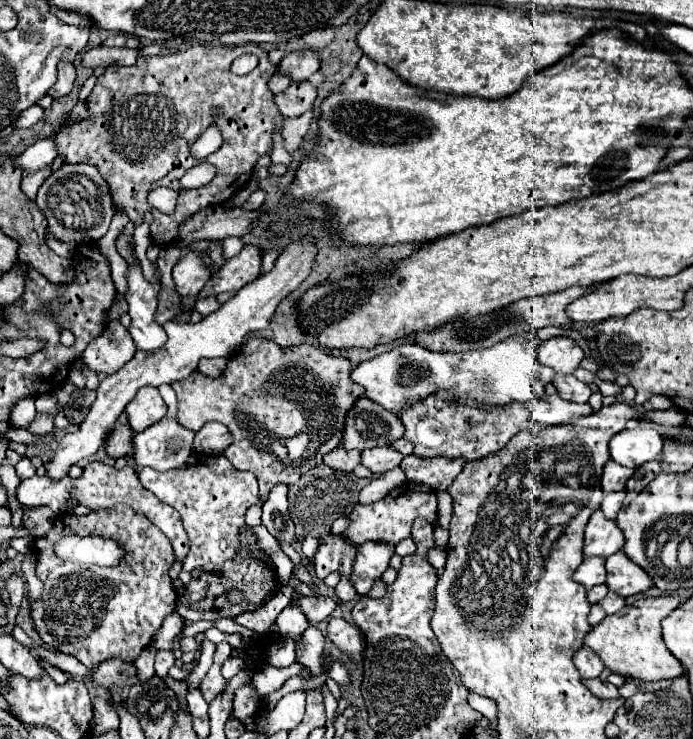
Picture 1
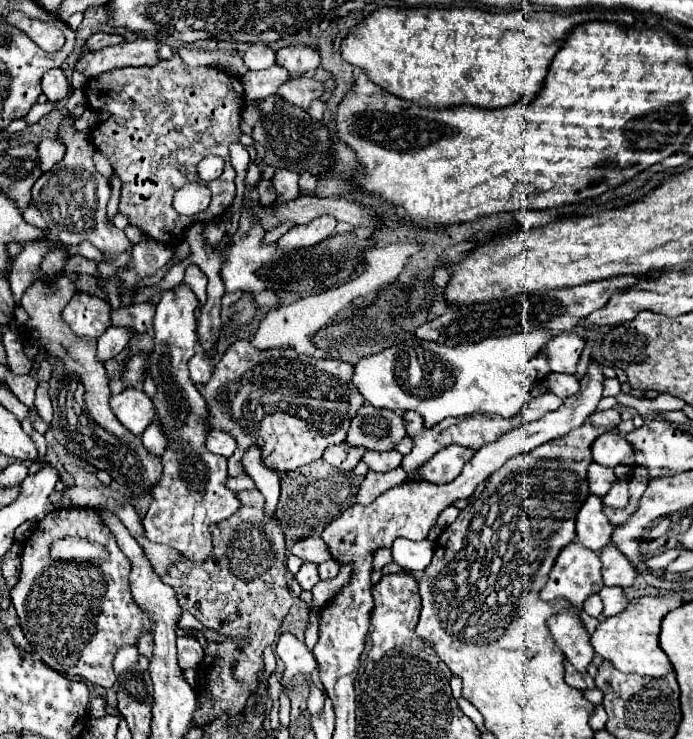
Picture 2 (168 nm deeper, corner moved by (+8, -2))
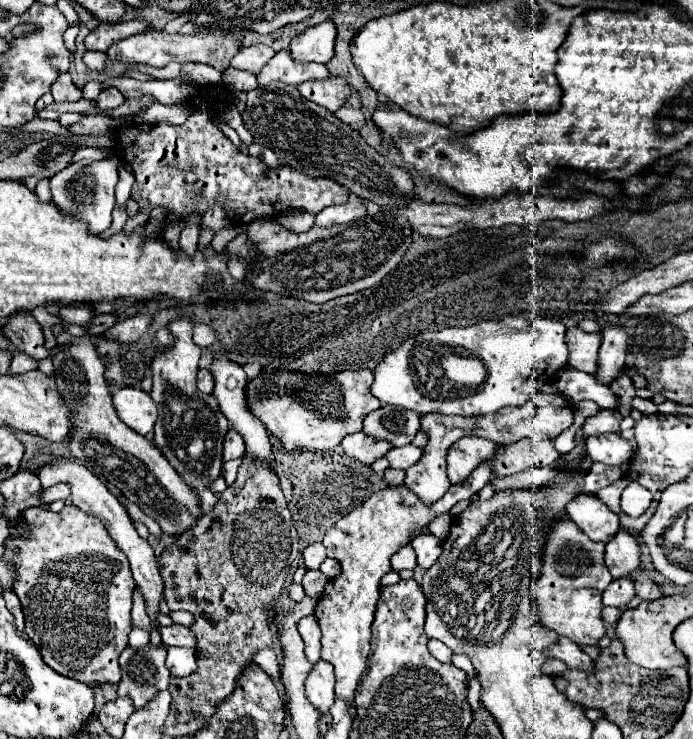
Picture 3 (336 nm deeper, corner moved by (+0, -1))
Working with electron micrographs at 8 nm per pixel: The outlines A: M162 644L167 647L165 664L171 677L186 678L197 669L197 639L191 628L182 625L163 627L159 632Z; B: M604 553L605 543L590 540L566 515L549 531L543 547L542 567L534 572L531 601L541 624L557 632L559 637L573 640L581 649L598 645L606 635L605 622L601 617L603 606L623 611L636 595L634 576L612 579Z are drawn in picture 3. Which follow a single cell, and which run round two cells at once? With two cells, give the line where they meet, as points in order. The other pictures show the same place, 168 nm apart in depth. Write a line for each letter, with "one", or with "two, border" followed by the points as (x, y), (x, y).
A: two, border (167, 647), (180, 646), (194, 649)
B: two, border (613, 579), (602, 592), (601, 601), (603, 605)

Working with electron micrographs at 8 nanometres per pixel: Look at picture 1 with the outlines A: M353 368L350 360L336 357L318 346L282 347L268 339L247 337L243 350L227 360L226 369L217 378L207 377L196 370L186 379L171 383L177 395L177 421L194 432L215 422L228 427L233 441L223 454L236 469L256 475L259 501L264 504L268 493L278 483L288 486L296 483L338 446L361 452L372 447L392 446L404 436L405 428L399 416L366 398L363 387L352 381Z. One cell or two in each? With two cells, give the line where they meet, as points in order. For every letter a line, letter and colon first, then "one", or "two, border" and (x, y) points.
A: two, border (364, 396), (359, 397), (345, 414), (340, 445)

